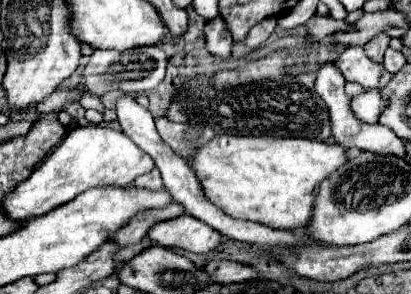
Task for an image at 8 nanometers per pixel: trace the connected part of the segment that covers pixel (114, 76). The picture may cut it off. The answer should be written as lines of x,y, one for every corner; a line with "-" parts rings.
144,46
144,48
132,48
126,52
118,52
118,50
96,50
82,72
82,82
78,82
78,90
84,94
92,94
92,96
102,96
106,92
118,90
118,92
126,92
126,94
138,94
138,92
146,92
156,88
162,80
164,80
164,72
166,72
166,54
162,48
158,46

